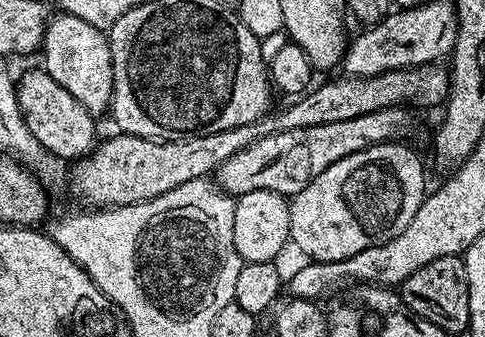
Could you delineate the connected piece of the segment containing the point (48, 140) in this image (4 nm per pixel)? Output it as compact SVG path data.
M45 70L30 72L27 76L18 76L16 80L16 91L18 94L18 105L22 111L24 122L28 130L51 154L58 157L59 161L69 162L77 161L79 158L87 155L95 147L94 140L94 120L95 117L56 78L52 78Z

